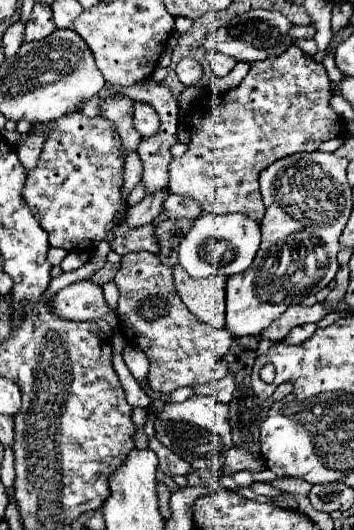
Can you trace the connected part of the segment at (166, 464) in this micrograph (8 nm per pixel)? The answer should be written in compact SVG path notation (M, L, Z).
M149 412L147 415L147 421L144 426L144 430L148 436L149 448L157 454L159 458L159 468L167 474L167 476L177 476L177 474L183 474L183 476L189 476L193 472L191 464L185 462L183 458L179 458L175 452L167 450L161 442L156 438L156 432L154 428L155 415L153 412Z

